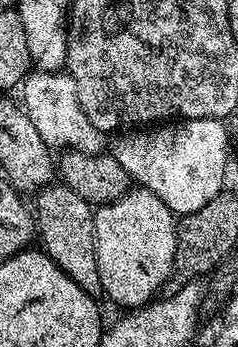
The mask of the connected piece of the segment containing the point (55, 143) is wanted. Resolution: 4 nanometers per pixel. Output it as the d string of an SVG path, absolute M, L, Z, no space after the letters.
M43 70L29 71L22 81L24 113L34 122L38 134L53 149L69 152L84 152L88 156L97 155L101 151L100 133L86 118L86 110L82 110L82 102L78 102L78 86L74 86L74 78L63 71L45 72Z

